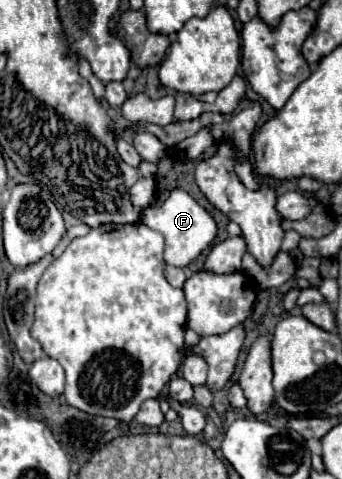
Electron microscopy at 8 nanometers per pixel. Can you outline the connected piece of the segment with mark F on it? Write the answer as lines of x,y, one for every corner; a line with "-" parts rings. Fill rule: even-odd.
180,187
172,189
164,203
144,207
142,213
140,213
140,223
144,223
146,227
150,227
150,229
164,235
164,239
166,239
164,259
166,259
168,265
174,265
174,267
186,267
190,261
194,261
212,243
212,239
216,235
216,223
210,217
210,213
204,211

